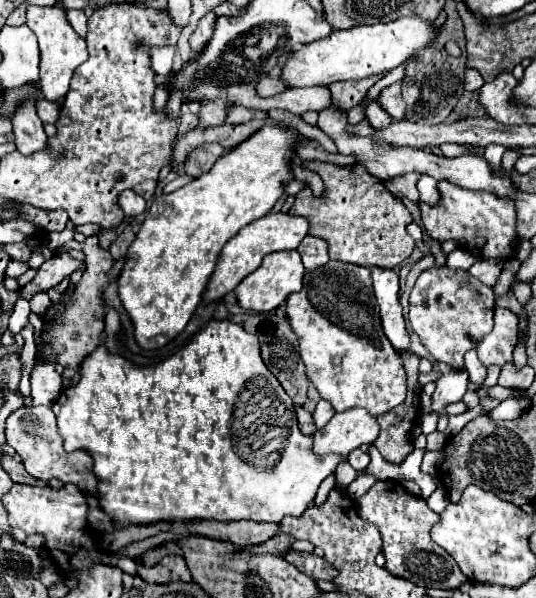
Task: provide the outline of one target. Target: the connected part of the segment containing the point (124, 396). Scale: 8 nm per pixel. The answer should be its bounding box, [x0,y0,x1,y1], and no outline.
[51,320,341,524]

